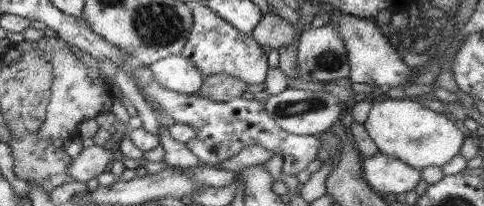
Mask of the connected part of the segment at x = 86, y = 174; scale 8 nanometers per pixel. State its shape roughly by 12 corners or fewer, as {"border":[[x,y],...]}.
{"border":[[84,147],[67,174],[87,182],[109,170],[118,150]]}

